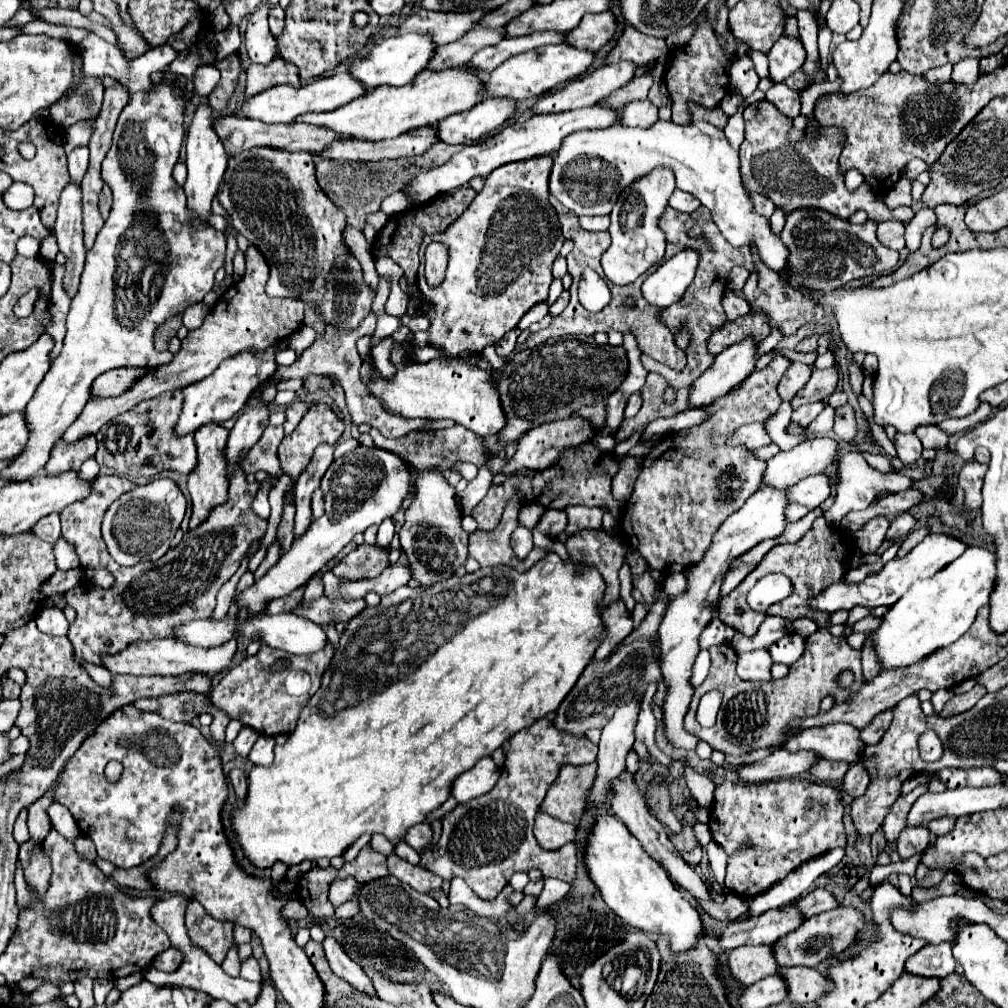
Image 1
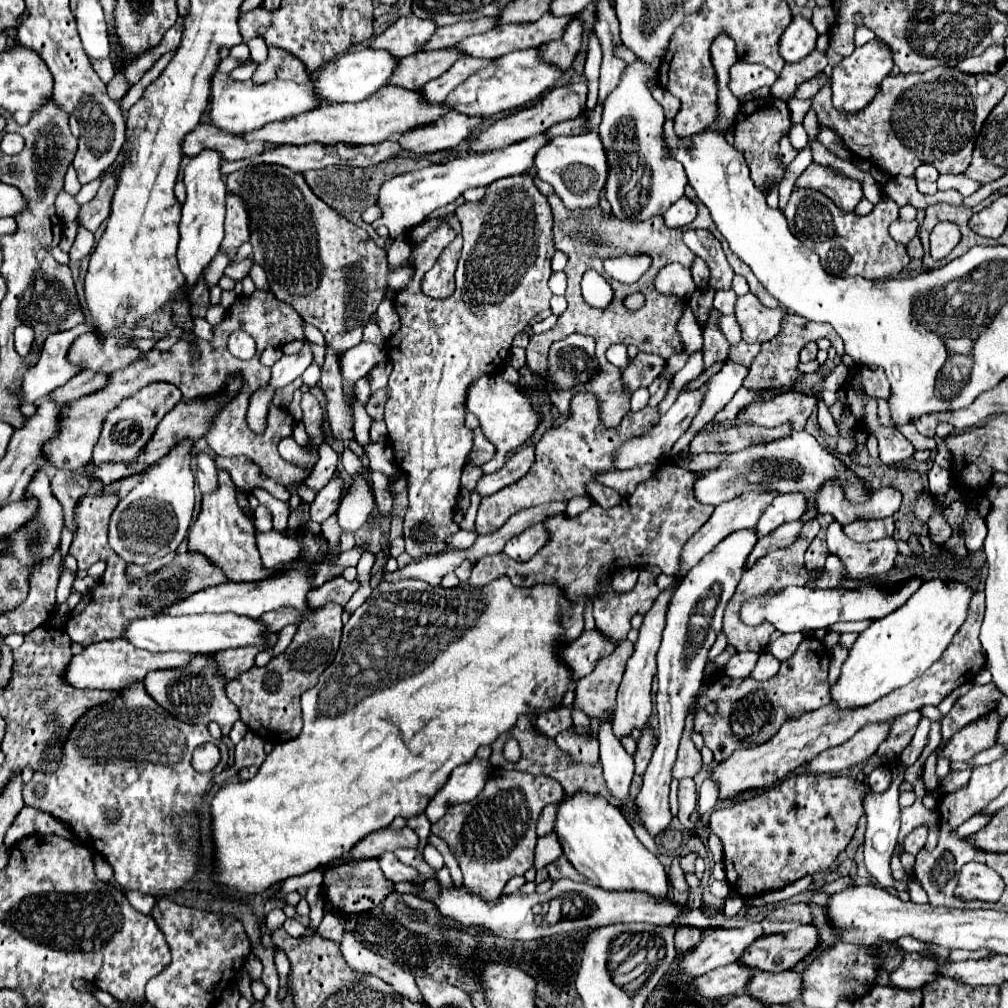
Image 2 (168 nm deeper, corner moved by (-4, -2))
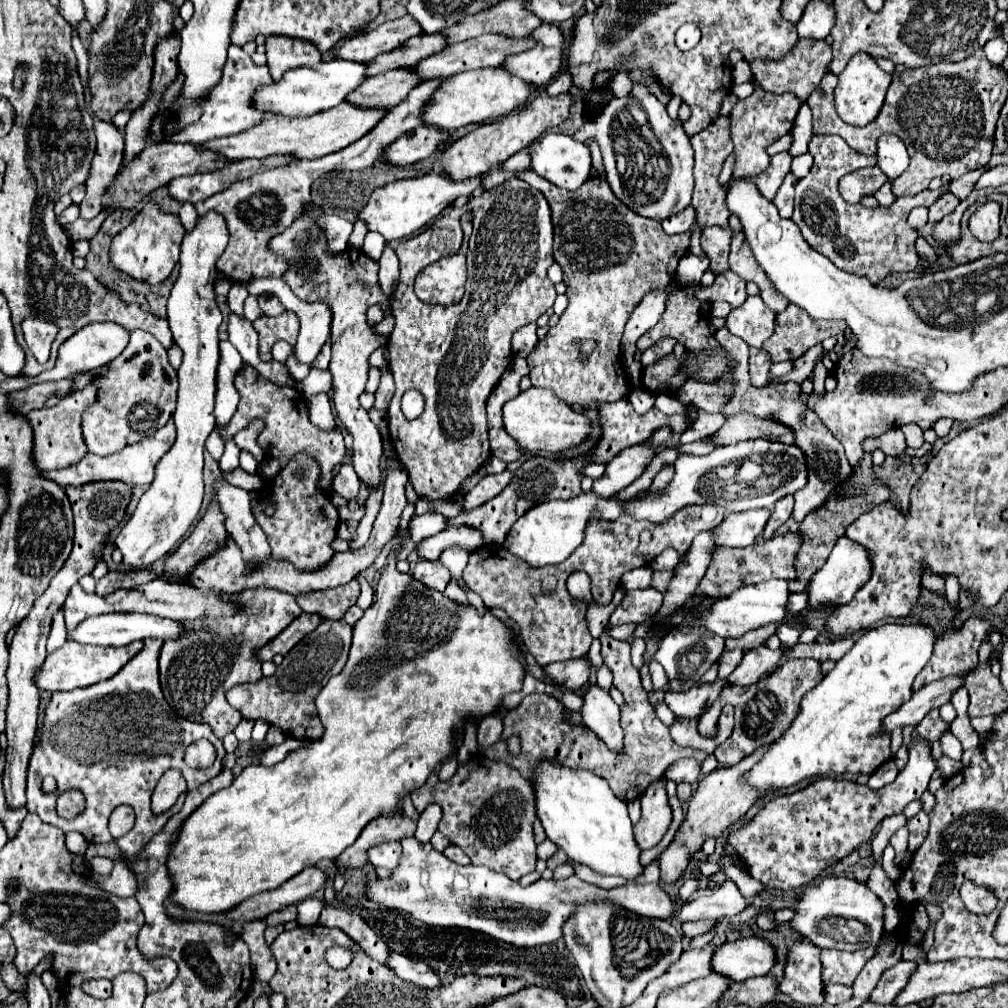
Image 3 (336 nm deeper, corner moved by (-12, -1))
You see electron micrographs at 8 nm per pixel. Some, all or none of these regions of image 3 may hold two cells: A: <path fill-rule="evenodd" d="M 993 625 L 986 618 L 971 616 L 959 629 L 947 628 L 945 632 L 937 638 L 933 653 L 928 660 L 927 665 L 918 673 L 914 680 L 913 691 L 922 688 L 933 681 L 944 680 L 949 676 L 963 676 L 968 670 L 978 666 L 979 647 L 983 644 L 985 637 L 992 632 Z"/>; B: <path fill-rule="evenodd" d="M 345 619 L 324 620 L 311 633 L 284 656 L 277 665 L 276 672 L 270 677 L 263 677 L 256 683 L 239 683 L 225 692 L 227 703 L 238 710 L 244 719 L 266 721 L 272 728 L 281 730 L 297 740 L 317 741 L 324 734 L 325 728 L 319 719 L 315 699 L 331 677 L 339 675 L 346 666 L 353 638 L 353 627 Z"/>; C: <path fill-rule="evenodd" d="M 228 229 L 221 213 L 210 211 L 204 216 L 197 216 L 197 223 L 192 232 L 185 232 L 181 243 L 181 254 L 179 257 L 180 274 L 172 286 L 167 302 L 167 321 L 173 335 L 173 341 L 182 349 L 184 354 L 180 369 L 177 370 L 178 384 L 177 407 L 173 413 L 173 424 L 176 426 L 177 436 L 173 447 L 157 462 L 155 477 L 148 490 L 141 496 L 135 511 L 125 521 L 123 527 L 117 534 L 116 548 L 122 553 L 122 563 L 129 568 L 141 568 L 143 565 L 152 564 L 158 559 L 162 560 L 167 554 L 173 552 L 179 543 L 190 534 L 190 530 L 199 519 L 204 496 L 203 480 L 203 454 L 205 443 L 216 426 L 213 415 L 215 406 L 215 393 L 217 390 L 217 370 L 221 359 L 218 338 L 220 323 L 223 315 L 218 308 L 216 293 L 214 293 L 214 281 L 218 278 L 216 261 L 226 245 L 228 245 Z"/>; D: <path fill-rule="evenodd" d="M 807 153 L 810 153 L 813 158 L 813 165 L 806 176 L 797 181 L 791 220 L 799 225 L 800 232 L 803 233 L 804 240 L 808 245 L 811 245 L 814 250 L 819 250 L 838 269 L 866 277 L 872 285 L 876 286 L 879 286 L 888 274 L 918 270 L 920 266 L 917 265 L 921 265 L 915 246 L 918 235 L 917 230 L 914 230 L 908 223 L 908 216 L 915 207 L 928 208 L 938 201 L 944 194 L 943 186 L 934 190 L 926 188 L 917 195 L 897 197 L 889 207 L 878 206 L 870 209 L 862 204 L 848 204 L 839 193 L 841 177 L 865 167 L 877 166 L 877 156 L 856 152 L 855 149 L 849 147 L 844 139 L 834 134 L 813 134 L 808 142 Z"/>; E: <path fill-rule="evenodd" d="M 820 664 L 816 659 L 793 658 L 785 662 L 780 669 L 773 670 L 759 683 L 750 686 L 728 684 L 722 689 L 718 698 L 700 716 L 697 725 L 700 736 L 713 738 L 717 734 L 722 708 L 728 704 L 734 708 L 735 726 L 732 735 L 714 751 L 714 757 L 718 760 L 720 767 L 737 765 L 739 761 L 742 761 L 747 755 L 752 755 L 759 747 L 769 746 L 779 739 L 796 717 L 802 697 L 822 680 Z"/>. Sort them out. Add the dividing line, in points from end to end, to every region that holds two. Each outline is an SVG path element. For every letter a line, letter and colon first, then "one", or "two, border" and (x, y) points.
A: one
B: one
C: one
D: one
E: one

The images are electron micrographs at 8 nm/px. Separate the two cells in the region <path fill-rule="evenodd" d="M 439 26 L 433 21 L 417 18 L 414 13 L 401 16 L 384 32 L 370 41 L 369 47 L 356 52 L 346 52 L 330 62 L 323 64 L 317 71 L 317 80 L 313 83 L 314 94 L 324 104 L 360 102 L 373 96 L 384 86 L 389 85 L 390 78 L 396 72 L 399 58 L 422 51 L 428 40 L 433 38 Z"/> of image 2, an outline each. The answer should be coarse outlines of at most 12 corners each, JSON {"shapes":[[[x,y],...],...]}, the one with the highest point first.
{"shapes":[[[407,14],[370,41],[396,59],[422,51],[437,28]],[[367,47],[323,64],[324,104],[360,102],[389,85],[399,59]]]}

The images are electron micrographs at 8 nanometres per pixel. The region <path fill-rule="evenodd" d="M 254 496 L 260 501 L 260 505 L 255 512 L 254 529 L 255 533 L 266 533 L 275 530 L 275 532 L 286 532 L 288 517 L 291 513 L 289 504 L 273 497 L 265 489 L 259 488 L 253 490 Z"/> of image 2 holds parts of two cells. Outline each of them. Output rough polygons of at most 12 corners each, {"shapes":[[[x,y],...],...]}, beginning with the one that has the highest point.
{"shapes":[[[265,489],[253,490],[260,505],[270,511],[273,530],[286,532],[289,504],[273,497]],[[259,505],[253,520],[255,533],[271,532],[270,511]]]}

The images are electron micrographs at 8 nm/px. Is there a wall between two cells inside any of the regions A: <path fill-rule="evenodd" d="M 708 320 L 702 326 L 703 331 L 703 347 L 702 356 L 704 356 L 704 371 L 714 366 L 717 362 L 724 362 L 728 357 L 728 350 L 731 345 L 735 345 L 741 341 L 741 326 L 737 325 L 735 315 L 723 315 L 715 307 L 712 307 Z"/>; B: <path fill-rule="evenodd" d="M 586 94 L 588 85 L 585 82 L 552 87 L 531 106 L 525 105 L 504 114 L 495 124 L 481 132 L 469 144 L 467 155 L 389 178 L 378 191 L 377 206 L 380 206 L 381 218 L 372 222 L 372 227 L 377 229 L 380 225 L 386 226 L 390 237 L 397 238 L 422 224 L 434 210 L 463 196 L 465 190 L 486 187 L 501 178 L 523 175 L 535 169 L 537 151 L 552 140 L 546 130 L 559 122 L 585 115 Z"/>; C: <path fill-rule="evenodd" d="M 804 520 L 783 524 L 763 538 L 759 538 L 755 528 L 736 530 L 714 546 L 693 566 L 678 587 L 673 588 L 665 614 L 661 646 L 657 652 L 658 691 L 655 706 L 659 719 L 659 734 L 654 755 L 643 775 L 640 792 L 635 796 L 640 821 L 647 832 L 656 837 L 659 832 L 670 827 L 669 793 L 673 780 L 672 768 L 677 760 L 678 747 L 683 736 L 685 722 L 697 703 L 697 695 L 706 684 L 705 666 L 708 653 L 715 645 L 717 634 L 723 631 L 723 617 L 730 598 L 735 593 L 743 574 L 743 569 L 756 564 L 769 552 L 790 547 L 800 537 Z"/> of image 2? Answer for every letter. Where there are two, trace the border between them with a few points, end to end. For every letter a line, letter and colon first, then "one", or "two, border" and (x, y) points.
A: two, border (722, 314), (718, 318), (717, 324), (730, 345)
B: two, border (545, 131), (514, 141), (503, 148), (467, 153)
C: two, border (759, 538), (744, 561), (745, 567)

